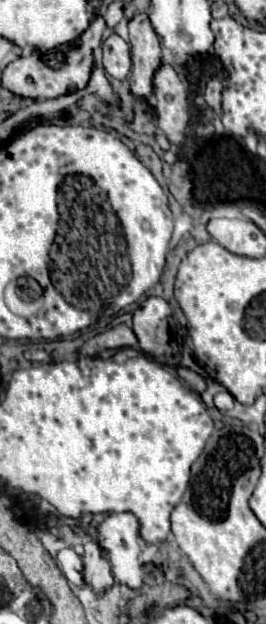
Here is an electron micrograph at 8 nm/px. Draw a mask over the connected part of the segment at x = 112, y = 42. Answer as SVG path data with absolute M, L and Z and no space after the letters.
M116 33L108 35L102 43L102 51L104 51L104 69L118 81L126 79L126 75L130 73L130 47L128 43L118 37Z

